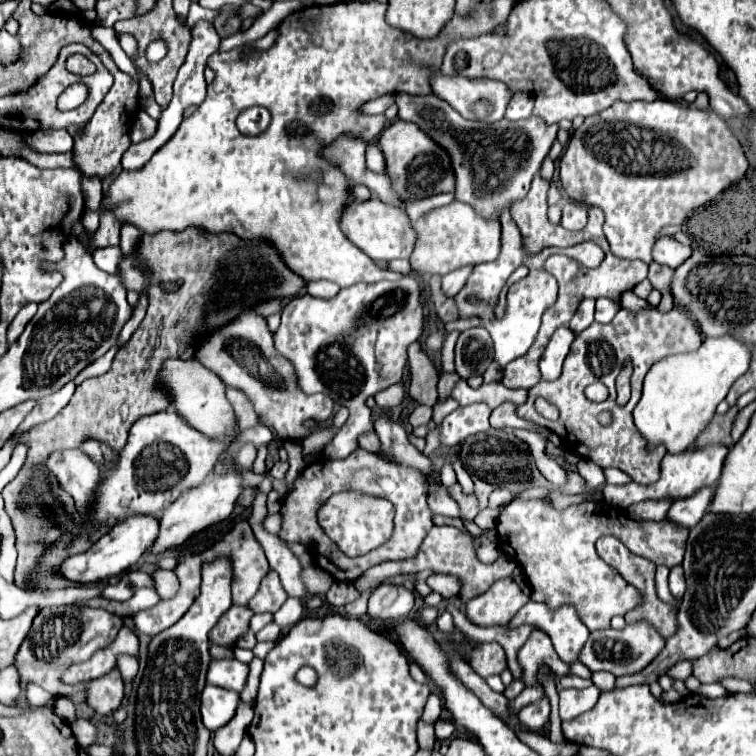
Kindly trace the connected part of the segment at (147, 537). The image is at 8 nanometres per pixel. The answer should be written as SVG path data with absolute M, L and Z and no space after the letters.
M130 517L126 521L120 521L114 525L106 535L102 535L88 551L78 553L62 561L52 573L80 585L94 585L100 581L106 581L110 577L116 577L118 573L132 567L144 551L150 549L150 543L154 543L154 537L158 535L158 519L156 517Z

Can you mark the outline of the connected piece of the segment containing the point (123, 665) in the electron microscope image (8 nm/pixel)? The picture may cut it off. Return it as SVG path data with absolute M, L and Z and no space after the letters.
M122 655L118 659L118 669L122 673L124 683L132 683L134 677L136 677L136 673L138 673L138 661L134 657L130 657L130 655Z

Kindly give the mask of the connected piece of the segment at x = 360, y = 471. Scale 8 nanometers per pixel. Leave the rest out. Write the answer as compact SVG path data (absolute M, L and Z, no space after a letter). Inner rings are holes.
M358 449L350 457L340 459L340 461L328 461L326 465L308 465L300 473L300 477L296 477L294 489L284 497L280 515L282 515L282 529L278 535L288 543L306 545L314 555L316 567L330 573L336 581L346 581L346 583L358 579L366 569L370 569L378 563L416 557L424 537L428 535L428 531L434 525L432 511L428 509L428 503L426 503L426 489L424 489L422 475L414 469L402 469L394 463L386 463L378 455L364 451L364 449ZM340 491L362 491L362 493L384 497L384 499L392 501L396 507L394 537L386 545L374 549L372 553L368 553L364 557L356 557L356 559L346 557L326 537L326 533L322 533L322 529L316 521L318 505L322 505L322 501L326 501L330 495L340 493Z

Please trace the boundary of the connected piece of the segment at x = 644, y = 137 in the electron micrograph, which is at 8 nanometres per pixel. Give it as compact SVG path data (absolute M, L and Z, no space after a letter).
M668 99L650 103L614 101L614 105L604 109L604 113L586 117L584 123L574 129L568 149L560 159L560 181L570 199L584 205L596 205L606 213L604 235L616 257L650 263L650 249L662 227L682 225L694 209L710 203L724 189L744 177L746 169L748 161L740 141L722 117L694 107L684 107Z

